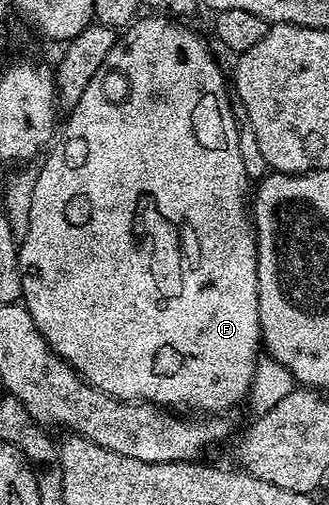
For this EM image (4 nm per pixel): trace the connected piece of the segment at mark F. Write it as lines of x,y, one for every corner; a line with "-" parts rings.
149,16
153,18
138,17
133,25
128,27
118,37
117,42
111,48
107,60
99,64
99,72
91,76
91,84
79,96
79,104
75,104
73,110
68,111
66,120
63,122
63,129
59,137
52,143
51,149
44,155
45,163
37,170
35,180
35,193
31,195
31,224
27,228
24,238
20,239
17,259
21,269
21,297
23,305
29,311
31,320
35,320
35,328
47,340
49,347
65,359
85,381
90,382
96,390
101,390
120,402
151,402
154,406
162,408
169,406
185,405
193,412
204,412
209,416
217,416
221,410
229,410
232,406
237,406
246,401
249,393
249,385
253,383
253,373
259,361
259,353
263,343
261,340
261,325
259,324
259,280
257,279
257,235
253,233
253,220
251,217
251,179
243,168
243,159
239,156
239,132
235,124
235,116
229,107
231,97
230,91
225,91
227,86
227,74
217,67
217,62
213,59
213,54
209,51
209,46
192,30
189,26
184,26
184,21
170,20
165,16

